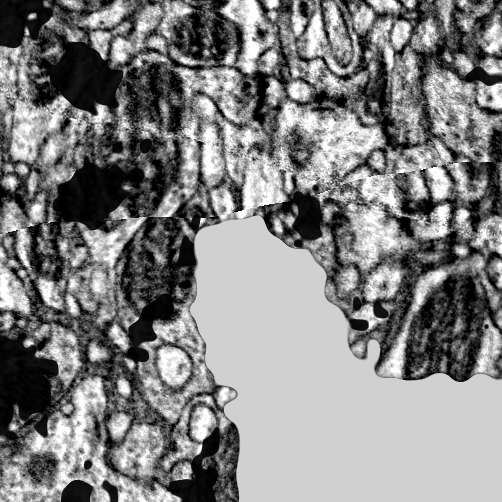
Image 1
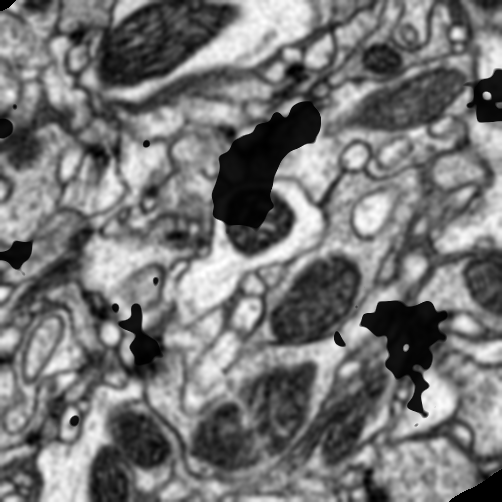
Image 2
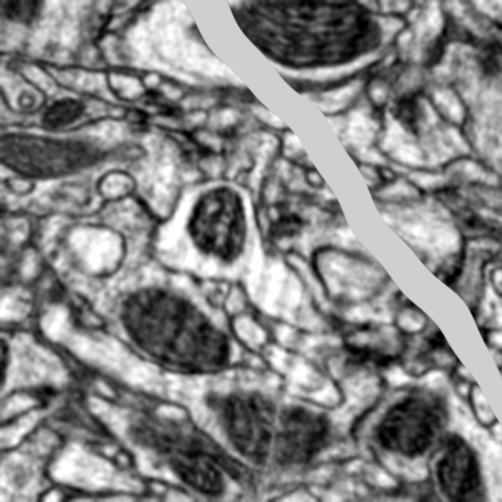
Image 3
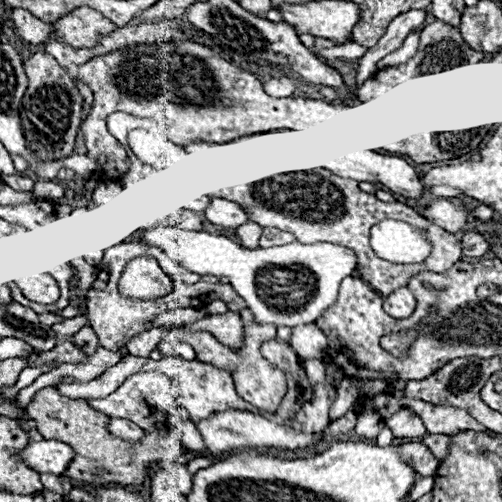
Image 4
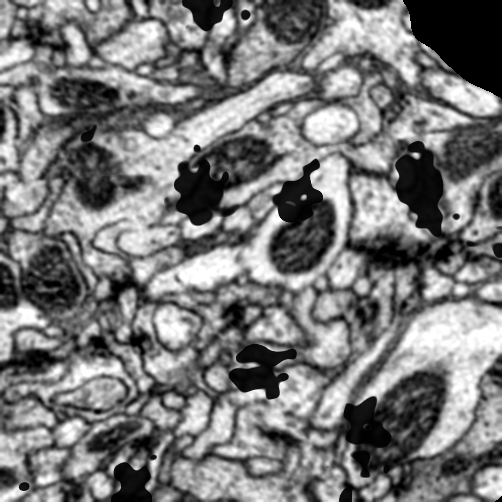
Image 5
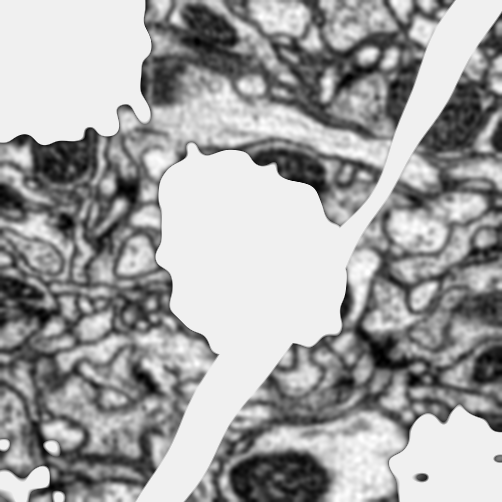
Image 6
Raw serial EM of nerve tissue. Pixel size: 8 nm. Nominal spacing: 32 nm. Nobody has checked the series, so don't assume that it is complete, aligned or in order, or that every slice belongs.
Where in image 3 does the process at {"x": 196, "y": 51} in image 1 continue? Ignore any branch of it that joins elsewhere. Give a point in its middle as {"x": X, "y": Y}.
{"x": 406, "y": 427}

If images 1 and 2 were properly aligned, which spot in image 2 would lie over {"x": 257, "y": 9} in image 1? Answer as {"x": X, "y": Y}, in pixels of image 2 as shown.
{"x": 87, "y": 419}

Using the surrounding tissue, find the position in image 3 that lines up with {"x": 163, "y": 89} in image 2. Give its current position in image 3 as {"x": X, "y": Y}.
{"x": 300, "y": 79}

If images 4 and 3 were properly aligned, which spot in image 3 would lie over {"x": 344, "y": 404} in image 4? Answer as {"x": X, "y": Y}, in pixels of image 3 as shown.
{"x": 190, "y": 116}

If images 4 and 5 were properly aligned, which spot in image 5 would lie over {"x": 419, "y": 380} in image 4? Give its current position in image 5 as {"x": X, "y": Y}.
{"x": 465, "y": 225}

